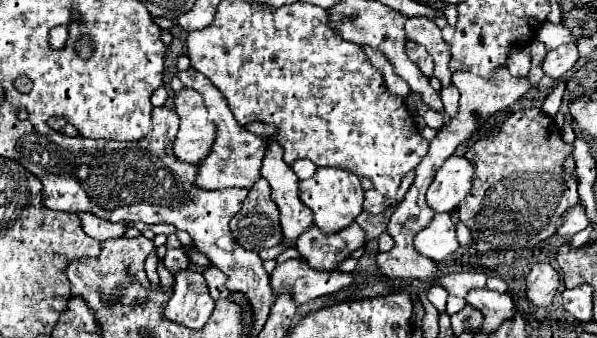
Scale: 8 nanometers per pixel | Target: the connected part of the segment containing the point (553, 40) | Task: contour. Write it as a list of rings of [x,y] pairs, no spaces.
[[[546,21],[546,23],[540,27],[536,39],[538,39],[540,43],[544,43],[546,49],[556,49],[558,45],[572,43],[572,41],[574,41],[572,33],[570,33],[564,25],[552,25],[550,21]]]

